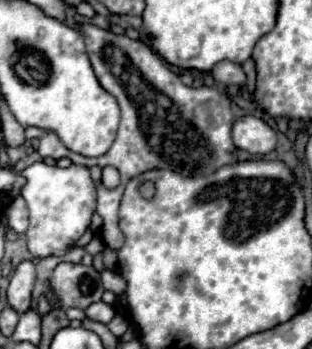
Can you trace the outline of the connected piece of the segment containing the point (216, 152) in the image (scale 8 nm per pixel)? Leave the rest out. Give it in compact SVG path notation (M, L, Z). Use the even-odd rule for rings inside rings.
M83 24L81 26L81 32L83 32L83 38L85 38L85 46L87 46L87 54L89 54L89 60L91 60L91 66L95 66L95 74L97 74L97 80L101 82L101 86L111 92L117 100L119 100L119 106L121 106L121 124L119 124L119 130L117 130L117 138L113 142L113 146L99 158L87 158L87 156L79 156L75 154L73 150L65 148L61 144L61 140L53 134L53 132L47 132L43 138L41 138L41 144L37 148L37 152L47 158L63 158L67 156L73 164L85 164L87 168L89 166L115 166L121 174L121 184L115 188L115 190L105 190L103 186L99 186L97 190L97 214L103 218L103 230L101 230L101 238L103 242L113 248L113 250L119 250L121 244L123 244L123 234L117 226L117 210L119 210L119 200L121 200L121 194L125 190L125 184L141 174L141 172L147 172L149 168L173 168L175 172L181 172L185 176L191 176L191 174L205 174L205 172L215 172L217 168L225 166L225 164L233 164L237 162L235 160L235 144L231 140L231 126L233 126L233 114L231 114L231 108L229 108L229 98L227 98L227 104L221 102L221 94L219 90L215 88L189 88L185 86L179 76L167 68L169 64L165 60L161 60L147 44L143 44L141 40L131 40L127 38L125 34L113 34L111 30L103 30L95 24Z

